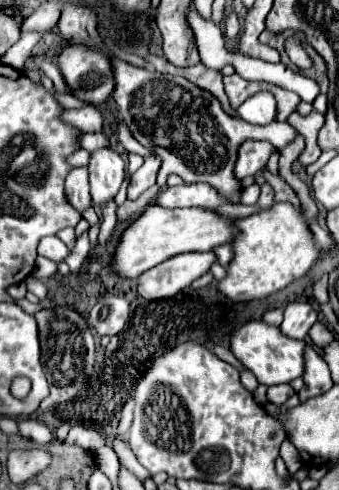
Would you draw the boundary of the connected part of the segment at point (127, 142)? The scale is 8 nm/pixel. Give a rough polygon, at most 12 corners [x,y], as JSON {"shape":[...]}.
{"shape":[[119,123],[117,133],[121,145],[129,153],[147,155],[145,147]]}

